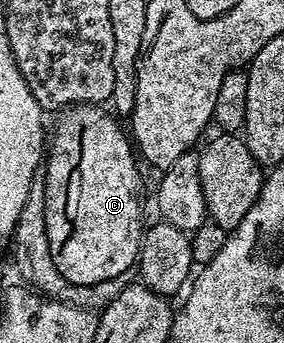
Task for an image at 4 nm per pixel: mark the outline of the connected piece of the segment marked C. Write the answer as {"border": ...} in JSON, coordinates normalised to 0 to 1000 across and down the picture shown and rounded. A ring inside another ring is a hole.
{"border":[[[342,303],[239,312],[204,341],[218,344],[204,350],[201,370],[190,379],[183,370],[180,399],[165,414],[165,469],[151,484],[162,496],[165,703],[176,714],[180,755],[190,758],[194,778],[254,828],[342,828],[349,819],[391,816],[398,808],[419,805],[423,796],[472,776],[482,761],[482,738],[496,729],[496,685],[504,679],[504,656],[496,659],[496,507],[482,499],[486,464],[475,458],[475,426],[461,411],[458,394],[447,388],[444,370],[437,379],[408,356],[415,347],[380,318],[373,321]]]}

